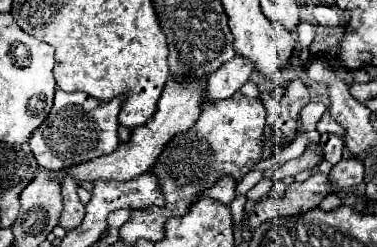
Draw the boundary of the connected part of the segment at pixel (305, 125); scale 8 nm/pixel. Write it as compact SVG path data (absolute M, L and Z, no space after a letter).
M311 101L311 103L301 111L301 115L303 115L303 117L299 119L299 121L301 121L301 125L299 125L299 133L301 133L301 131L303 131L303 133L307 133L307 135L309 135L309 139L311 139L313 143L317 143L317 141L319 141L317 137L313 137L313 133L317 133L315 125L317 125L317 121L321 119L321 115L325 113L325 109L327 109L327 107L325 107L323 103L313 103L313 101Z

